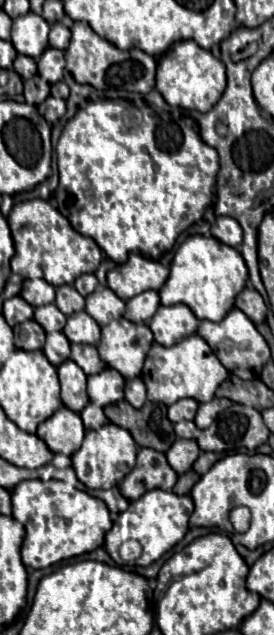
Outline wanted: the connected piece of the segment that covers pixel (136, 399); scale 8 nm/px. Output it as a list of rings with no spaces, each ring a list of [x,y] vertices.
[[[140,378],[134,380],[126,380],[126,400],[134,406],[134,408],[142,408],[146,402],[146,386]]]

